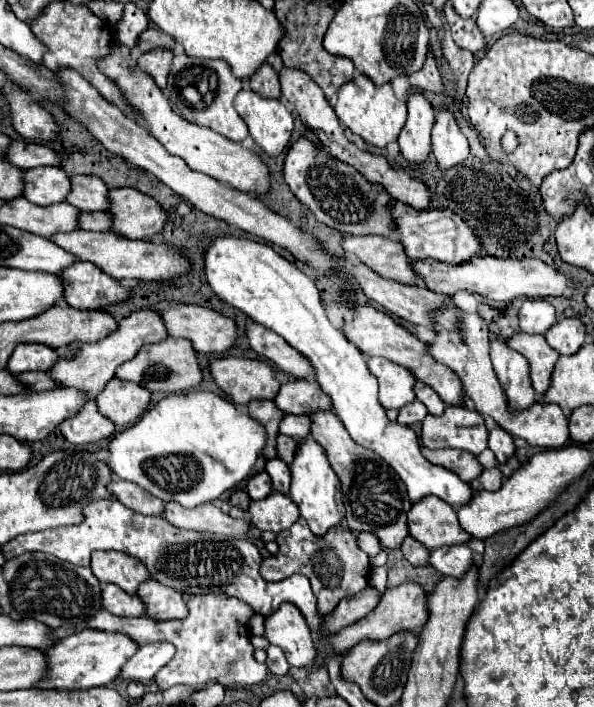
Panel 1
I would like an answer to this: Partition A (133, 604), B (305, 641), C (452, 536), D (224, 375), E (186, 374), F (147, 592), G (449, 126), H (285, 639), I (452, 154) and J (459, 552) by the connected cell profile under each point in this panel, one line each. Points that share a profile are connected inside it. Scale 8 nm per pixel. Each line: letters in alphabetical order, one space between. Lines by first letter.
A
B H
C
D
E
F
G I
J

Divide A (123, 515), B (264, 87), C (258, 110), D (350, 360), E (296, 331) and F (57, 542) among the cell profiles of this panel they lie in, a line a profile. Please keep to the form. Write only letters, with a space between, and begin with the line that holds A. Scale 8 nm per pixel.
A F
B
C
D E

